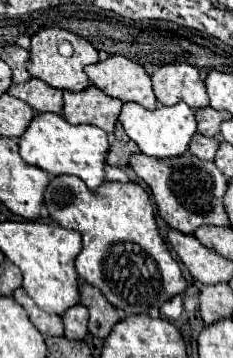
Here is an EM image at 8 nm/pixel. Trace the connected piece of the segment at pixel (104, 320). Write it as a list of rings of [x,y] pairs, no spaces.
[[[81,283],[79,287],[81,291],[81,305],[85,305],[91,313],[89,317],[89,333],[105,339],[111,333],[111,327],[119,321],[119,313],[117,309],[113,309],[113,305],[103,297],[103,293],[87,283]]]

